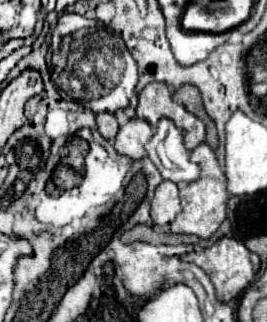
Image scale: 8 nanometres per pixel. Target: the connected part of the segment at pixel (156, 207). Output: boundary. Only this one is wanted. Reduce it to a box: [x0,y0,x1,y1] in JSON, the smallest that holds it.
[152,181,180,225]

